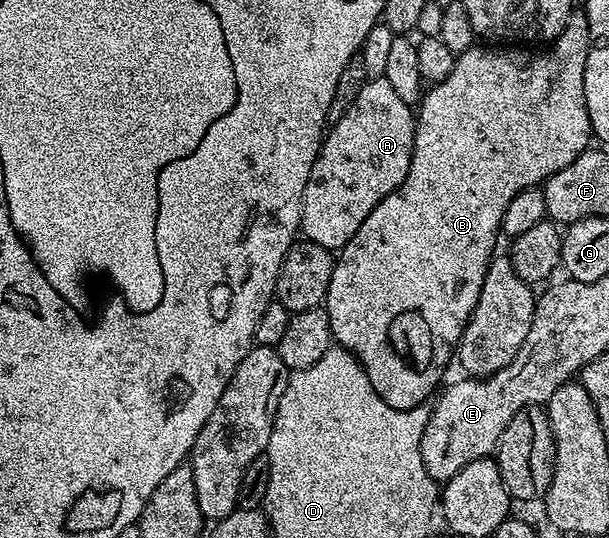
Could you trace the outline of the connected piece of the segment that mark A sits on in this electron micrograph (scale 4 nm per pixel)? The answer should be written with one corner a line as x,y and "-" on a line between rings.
384,78
366,79
343,118
324,133
301,203
304,239
340,250
363,226
367,214
407,178
416,129
414,109
396,96
391,82

